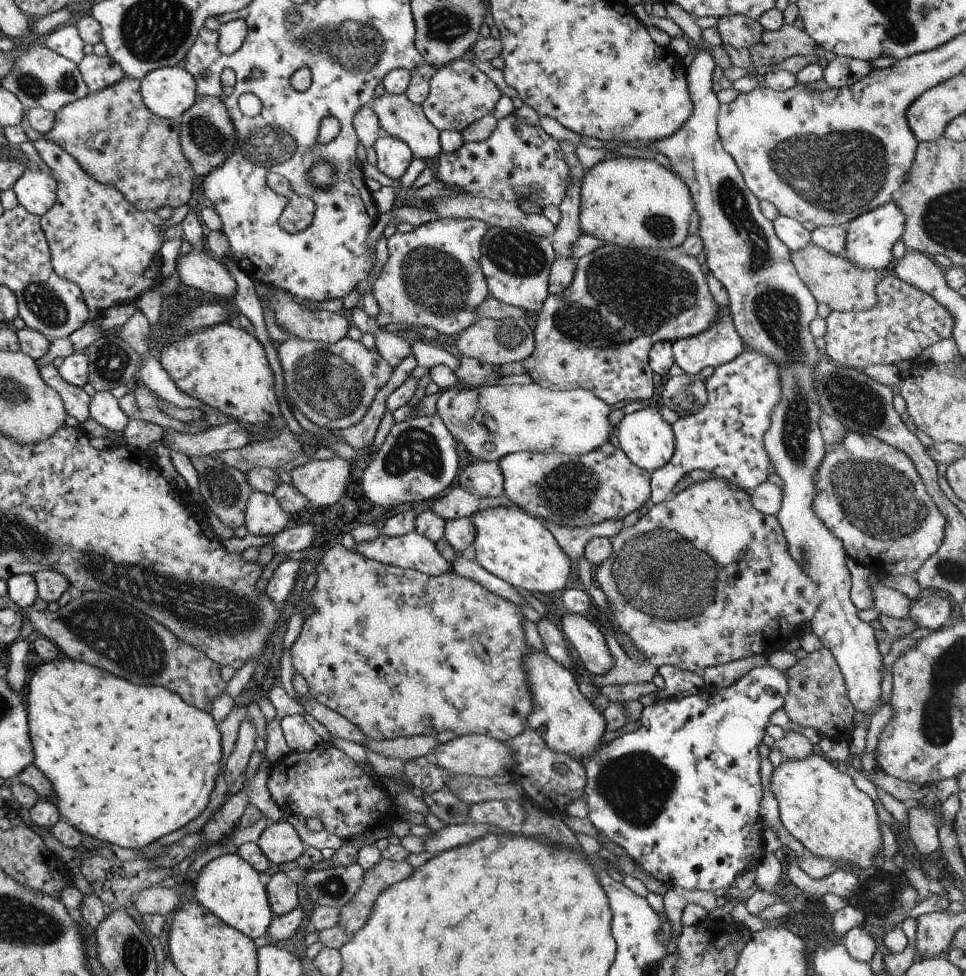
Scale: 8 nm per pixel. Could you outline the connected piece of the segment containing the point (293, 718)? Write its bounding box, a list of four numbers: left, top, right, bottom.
[278,714,321,754]

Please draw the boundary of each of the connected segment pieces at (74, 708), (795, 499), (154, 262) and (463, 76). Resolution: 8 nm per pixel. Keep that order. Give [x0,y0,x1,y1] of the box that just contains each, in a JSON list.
[[23,660,221,850],[637,45,882,712],[31,138,183,318],[420,57,500,133]]

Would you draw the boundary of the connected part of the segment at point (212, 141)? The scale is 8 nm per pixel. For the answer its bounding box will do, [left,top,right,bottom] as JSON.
[178,95,235,176]

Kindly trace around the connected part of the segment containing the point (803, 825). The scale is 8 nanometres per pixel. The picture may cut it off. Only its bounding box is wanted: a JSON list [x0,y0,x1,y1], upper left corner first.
[769,751,882,884]

